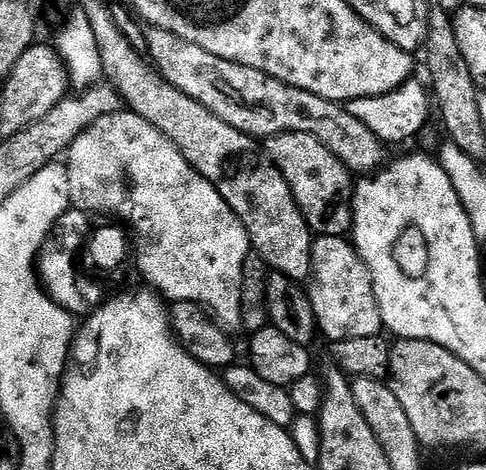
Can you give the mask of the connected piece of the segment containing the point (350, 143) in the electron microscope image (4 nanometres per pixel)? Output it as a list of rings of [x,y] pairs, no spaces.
[[[152,28],[147,35],[151,53],[156,53],[154,62],[160,75],[174,84],[178,92],[186,92],[190,100],[198,100],[202,108],[210,108],[218,120],[226,120],[230,128],[238,128],[238,132],[257,140],[267,140],[275,134],[309,134],[326,144],[326,148],[330,148],[330,152],[334,152],[344,167],[356,176],[371,175],[385,165],[386,144],[374,136],[362,120],[350,116],[347,105],[274,80],[274,76],[258,72],[258,68],[222,60],[222,56],[198,48],[198,44],[181,42],[169,30]]]

